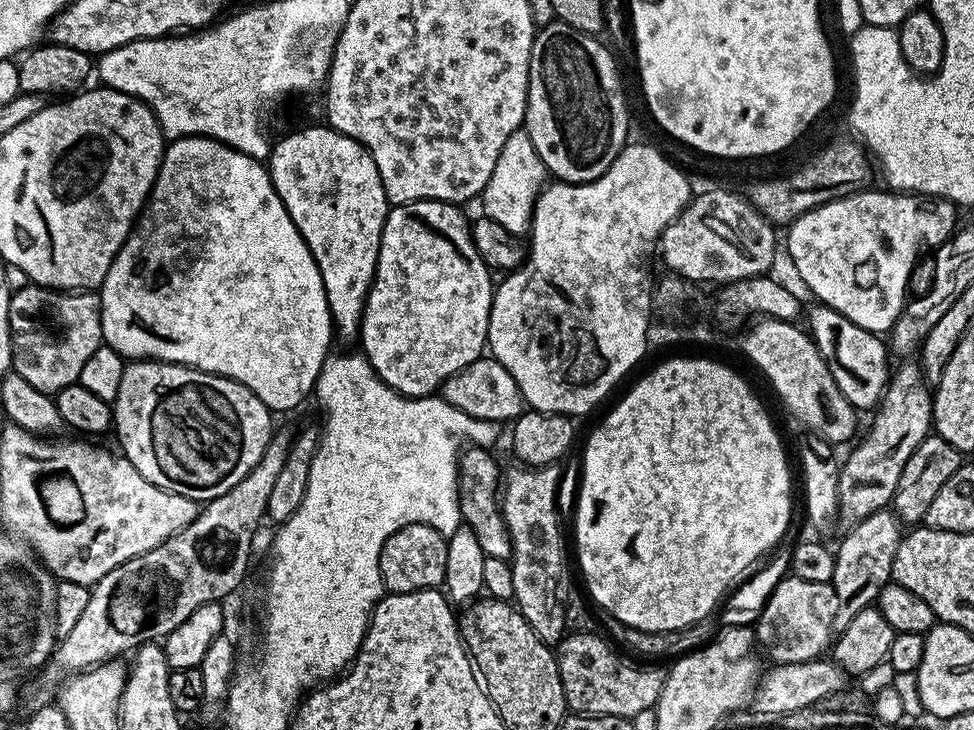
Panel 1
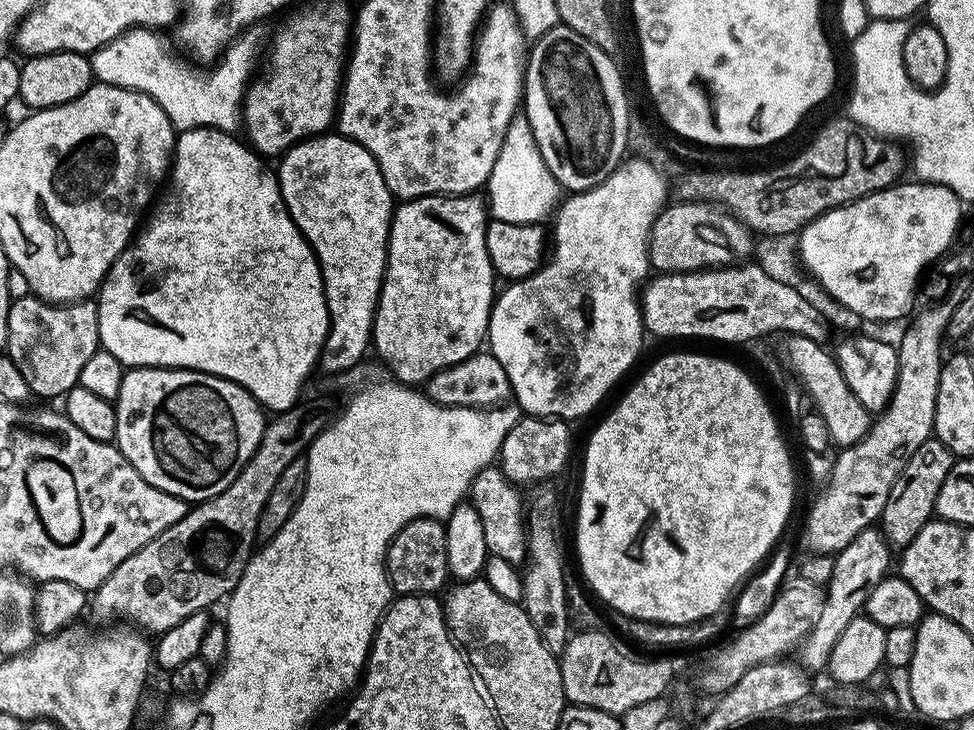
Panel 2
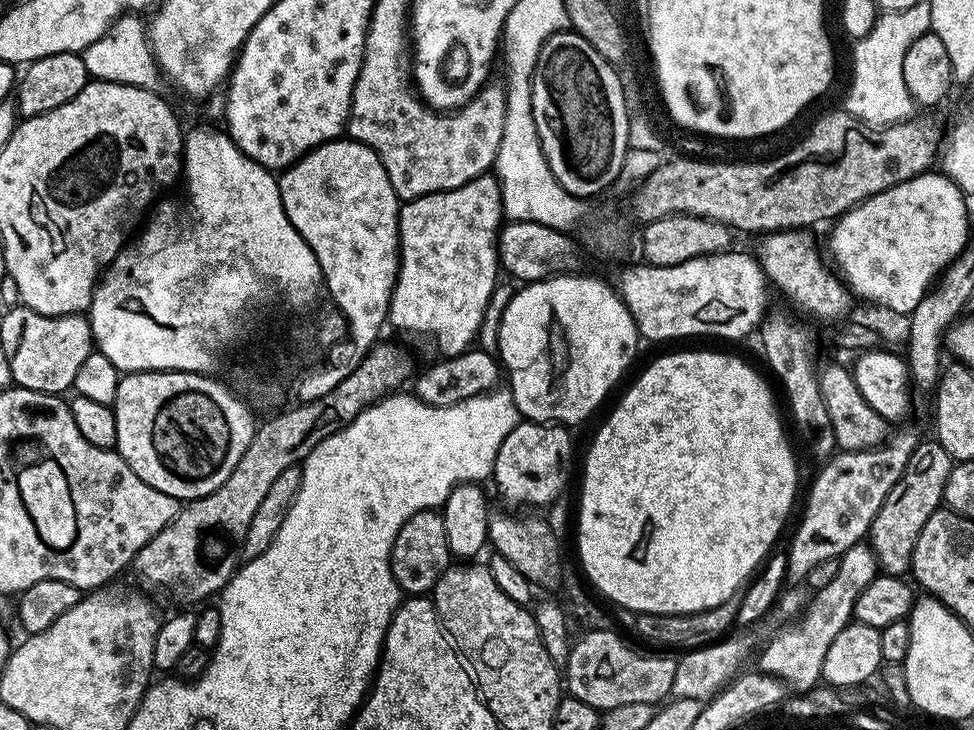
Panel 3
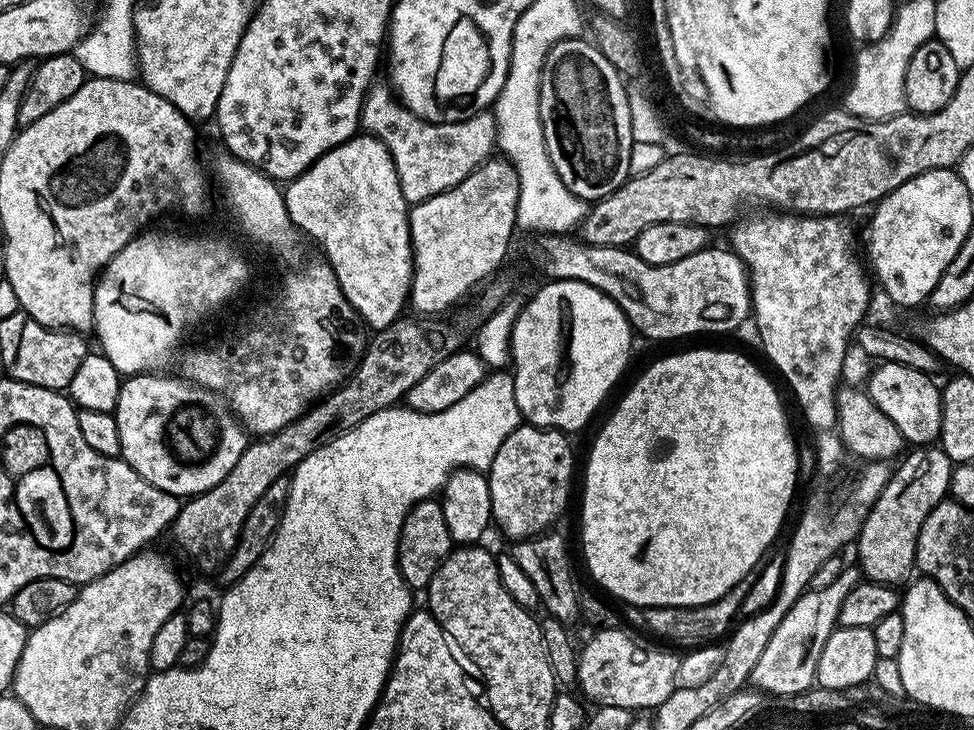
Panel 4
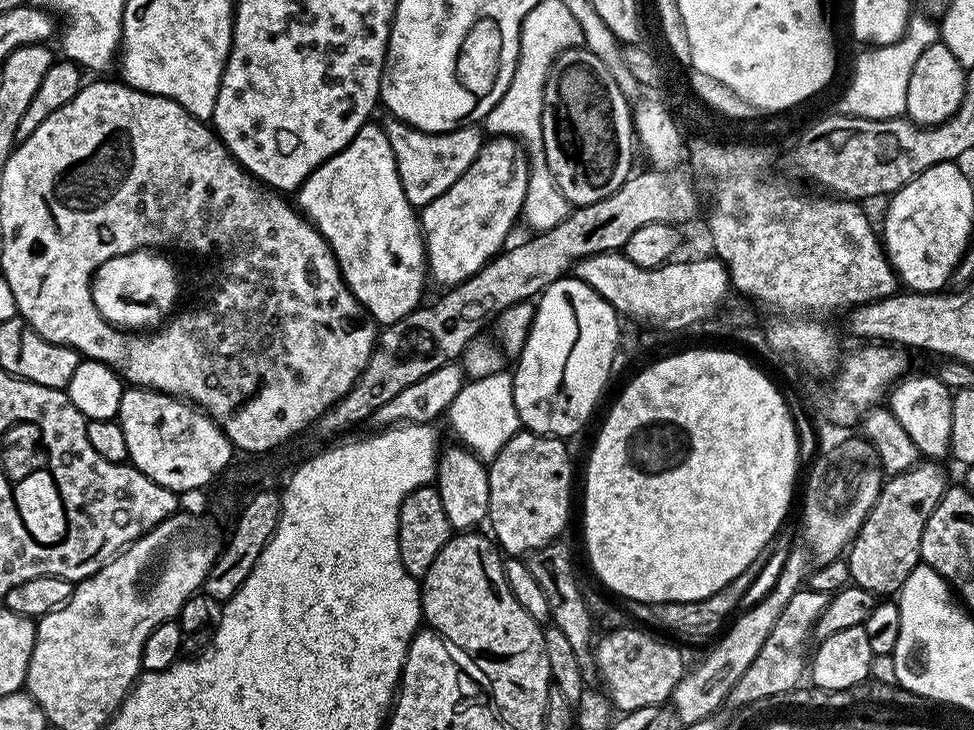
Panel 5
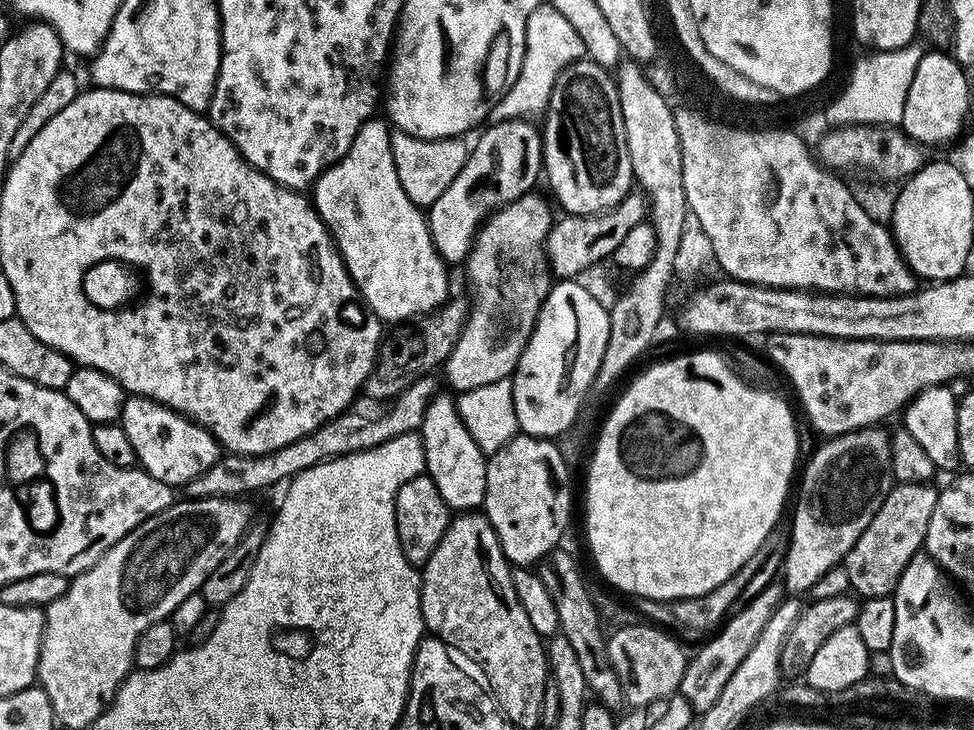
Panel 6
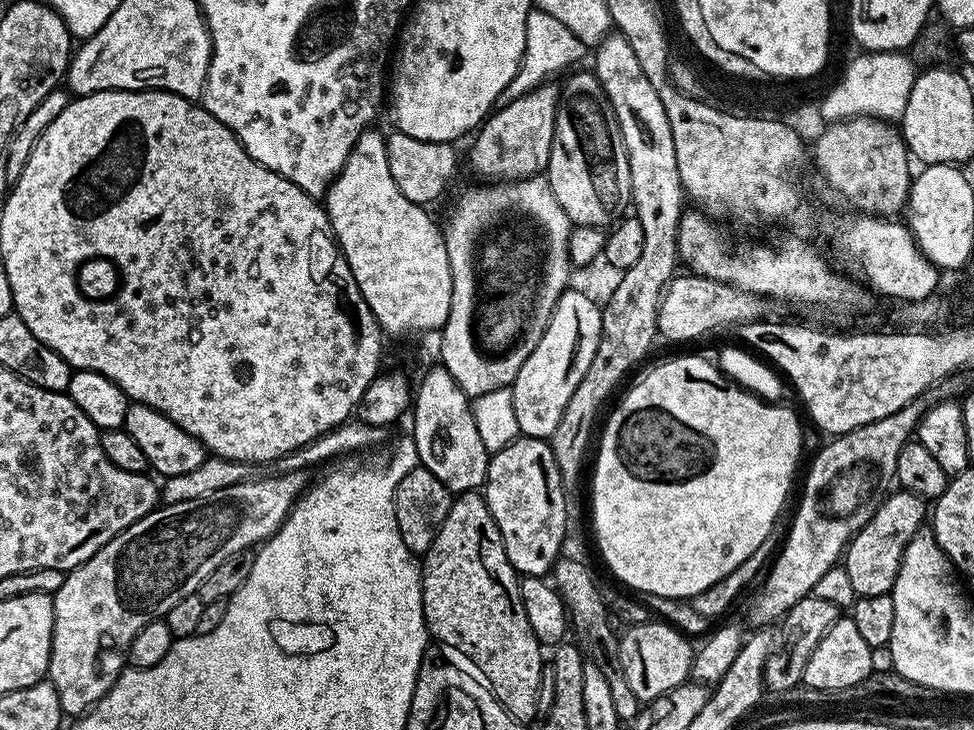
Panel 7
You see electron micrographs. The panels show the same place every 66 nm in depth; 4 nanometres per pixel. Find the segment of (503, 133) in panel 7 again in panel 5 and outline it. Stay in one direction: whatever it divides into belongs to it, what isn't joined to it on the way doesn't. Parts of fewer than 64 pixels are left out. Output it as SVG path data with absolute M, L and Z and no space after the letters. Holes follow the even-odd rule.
M496 134L488 139L481 143L476 160L470 162L466 174L462 174L462 178L458 178L458 182L454 182L454 186L450 186L446 194L423 205L418 212L420 231L424 234L427 275L431 283L433 280L436 284L444 284L445 289L461 284L466 278L482 270L484 265L501 251L512 223L521 219L524 210L528 181L528 153L525 152L523 144L513 137Z

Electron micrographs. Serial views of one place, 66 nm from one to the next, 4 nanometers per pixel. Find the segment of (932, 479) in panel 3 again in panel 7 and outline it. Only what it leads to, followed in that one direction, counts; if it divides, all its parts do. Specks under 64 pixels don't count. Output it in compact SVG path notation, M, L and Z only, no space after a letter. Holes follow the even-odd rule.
M903 490L889 491L878 510L848 541L842 563L857 596L891 593L902 566L902 554L910 546L910 538L922 531L926 524L926 502L918 494Z

